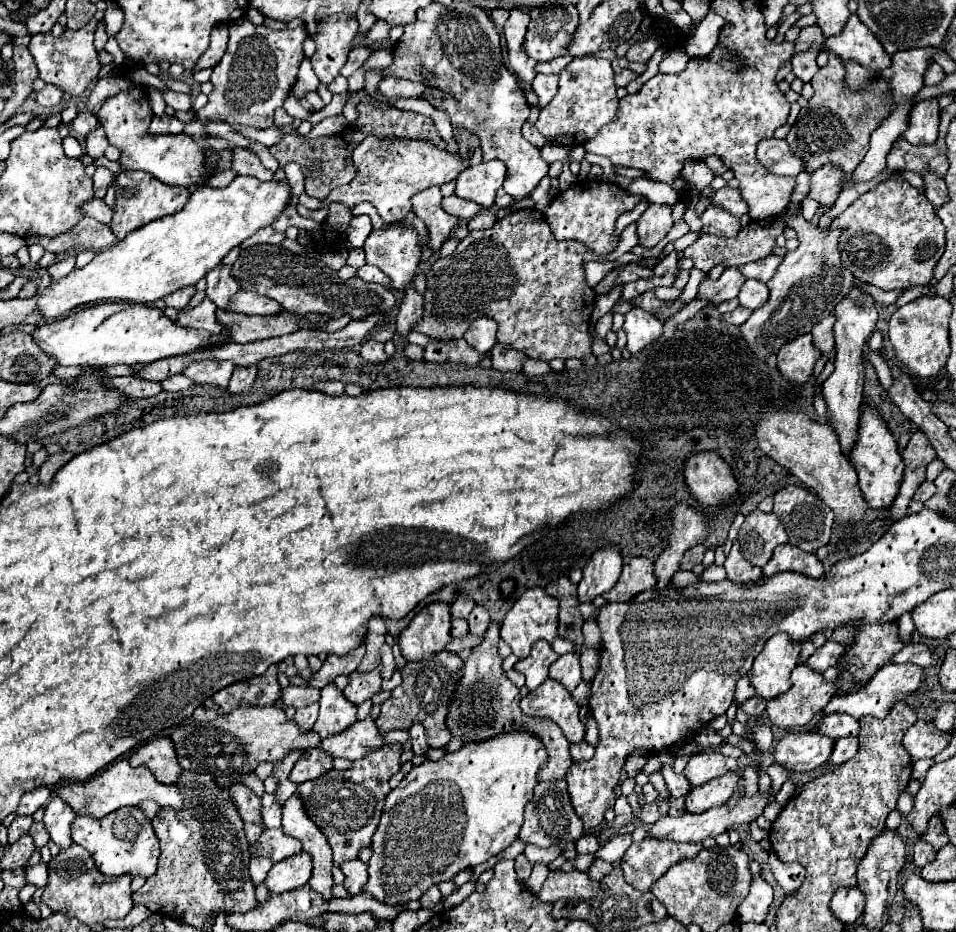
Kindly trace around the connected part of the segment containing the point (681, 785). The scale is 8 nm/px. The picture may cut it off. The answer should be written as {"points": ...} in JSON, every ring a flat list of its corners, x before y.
{"points":[[664,765,660,773,664,775,664,781,666,781,672,797,684,797,690,791,690,781,682,773,674,773,674,769,670,765]]}

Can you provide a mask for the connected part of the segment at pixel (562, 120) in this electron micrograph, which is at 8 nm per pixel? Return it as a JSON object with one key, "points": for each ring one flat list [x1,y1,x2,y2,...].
{"points":[[580,57,572,59,560,71,560,87,556,97,540,111,536,129,550,141,560,145,582,145,586,139,594,137,596,131,612,121,618,111,618,97,614,85,614,71,608,59]]}

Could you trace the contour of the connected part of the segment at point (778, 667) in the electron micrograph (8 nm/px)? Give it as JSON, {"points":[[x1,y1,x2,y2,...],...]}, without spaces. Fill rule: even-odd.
{"points":[[772,637,750,669,750,683,758,697,770,701,792,687,790,673,798,665,800,645,792,645,788,637]]}

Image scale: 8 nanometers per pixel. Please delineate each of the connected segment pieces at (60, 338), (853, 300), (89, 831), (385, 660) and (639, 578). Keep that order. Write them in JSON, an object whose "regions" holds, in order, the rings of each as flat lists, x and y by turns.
{"regions":[[[108,301,86,307,66,319,48,323,34,331,34,341,56,357,60,365,82,367,114,367,114,365,148,365,158,359,190,355,200,349,210,349,230,341,230,331,222,327,220,335,210,335,204,329,188,329,176,325,164,311,148,305,132,305,130,301]],[[852,289,852,293,834,309,838,321,834,325,836,337,836,369,822,383,822,393,828,407,826,423,834,429,840,441,840,449,848,455,858,439,858,423,860,423,860,405,862,405,862,385,864,385,864,365,862,365,862,347,868,341,870,333,876,327,878,311,874,307,874,299,860,289]],[[124,807,112,811,112,815,94,819,90,815,78,815,72,823,72,841,82,845,94,859,100,873,108,877,120,877,120,875,140,875,150,877,156,871,160,847,158,837,152,829,150,819,144,817,144,813,138,807]],[[384,645,380,651,382,651,382,677,390,679,394,669,396,669,396,663,394,663,394,657,392,657,392,647]],[[634,557,624,565,618,583,602,597,606,601,630,601,632,597,636,597,646,589,652,589,654,585,656,585,656,575,652,561,646,557]]]}

